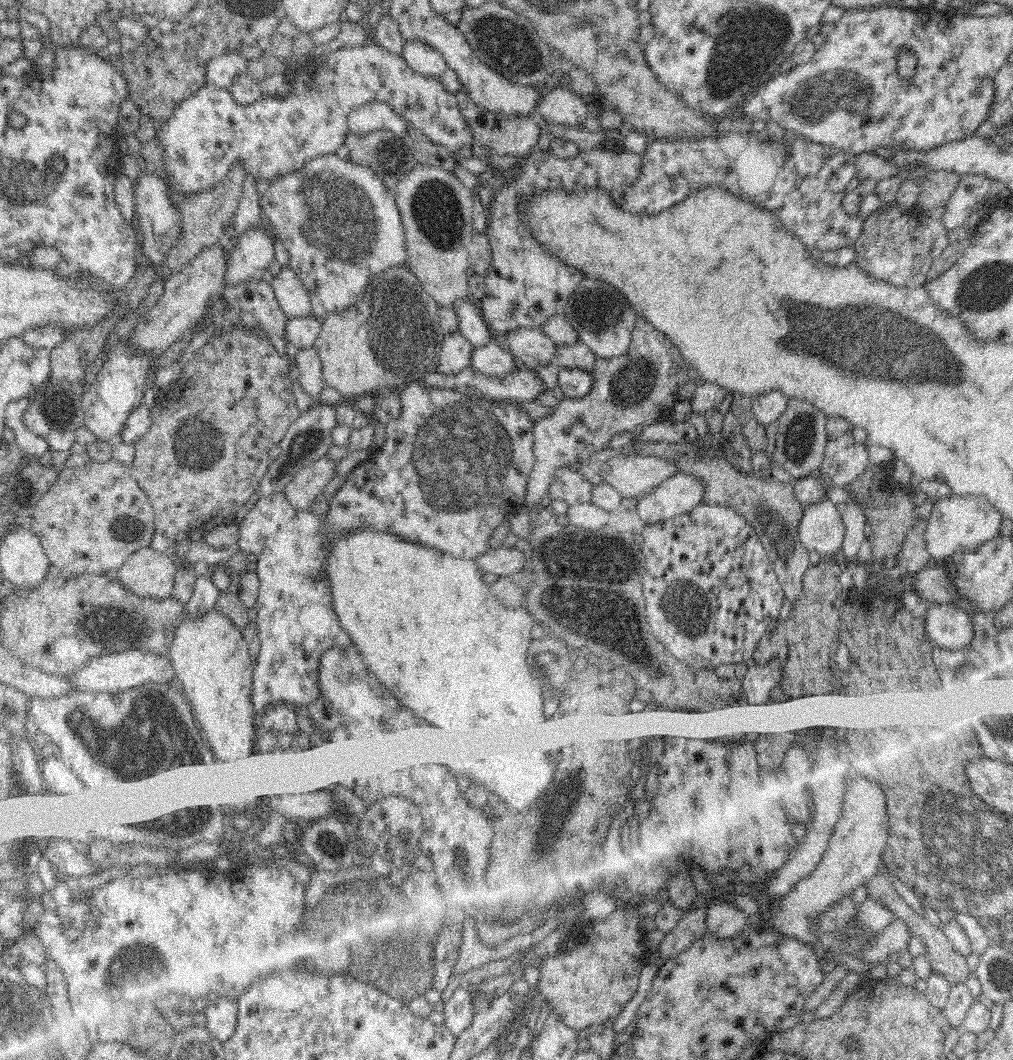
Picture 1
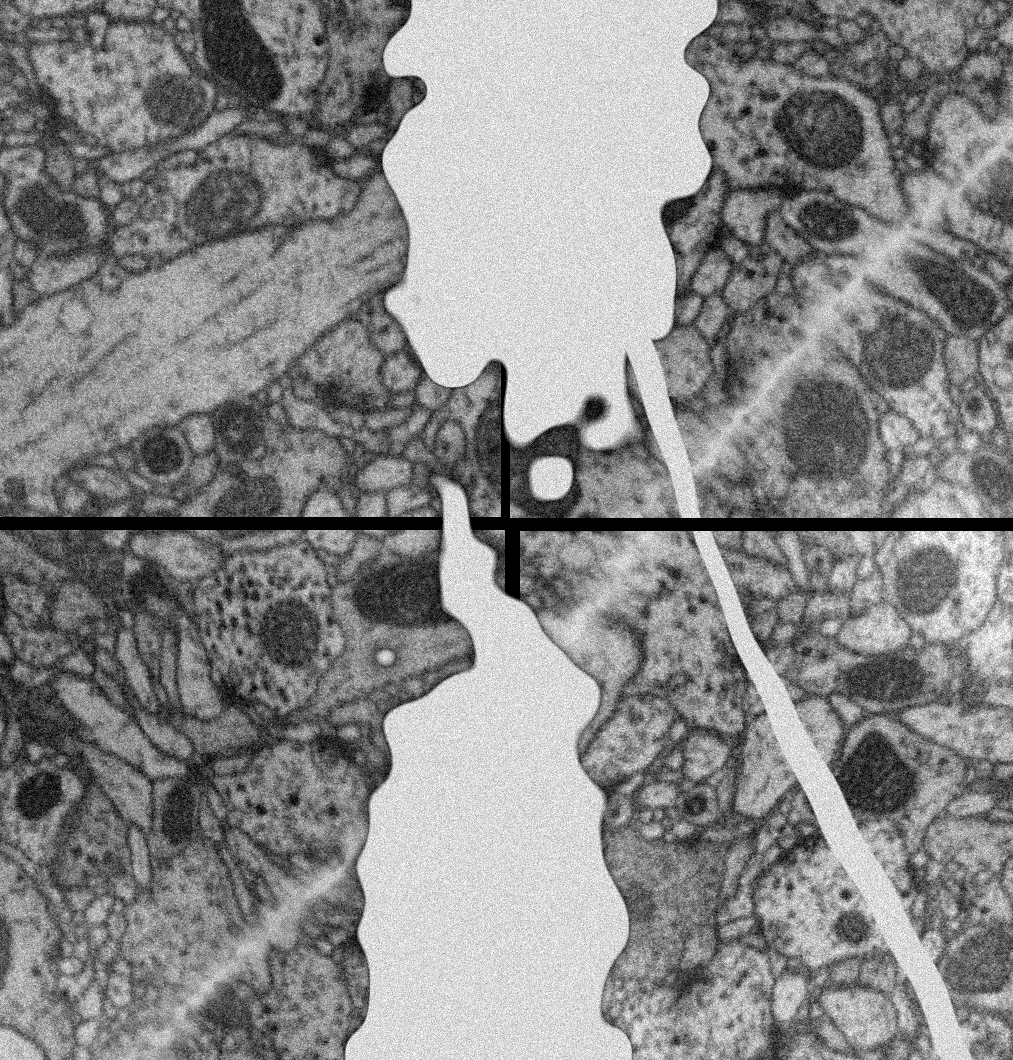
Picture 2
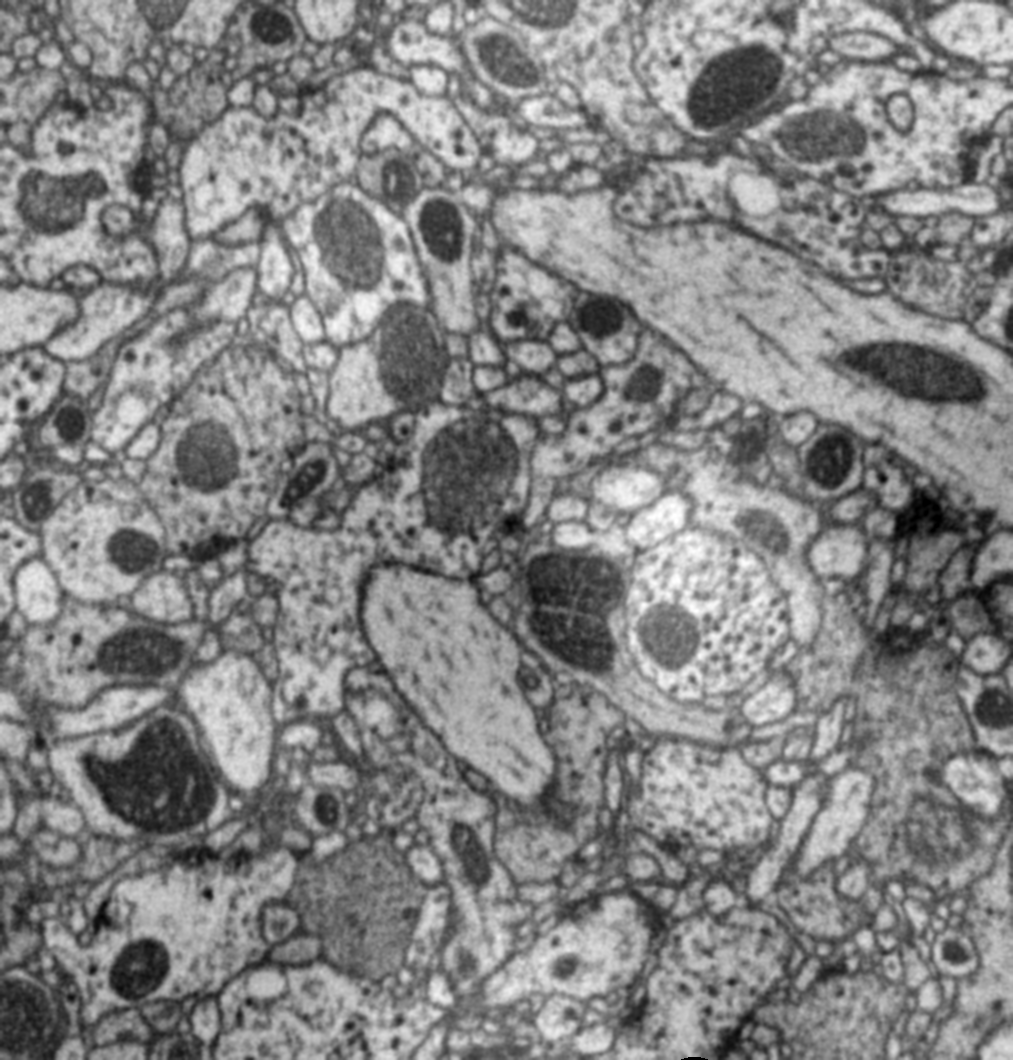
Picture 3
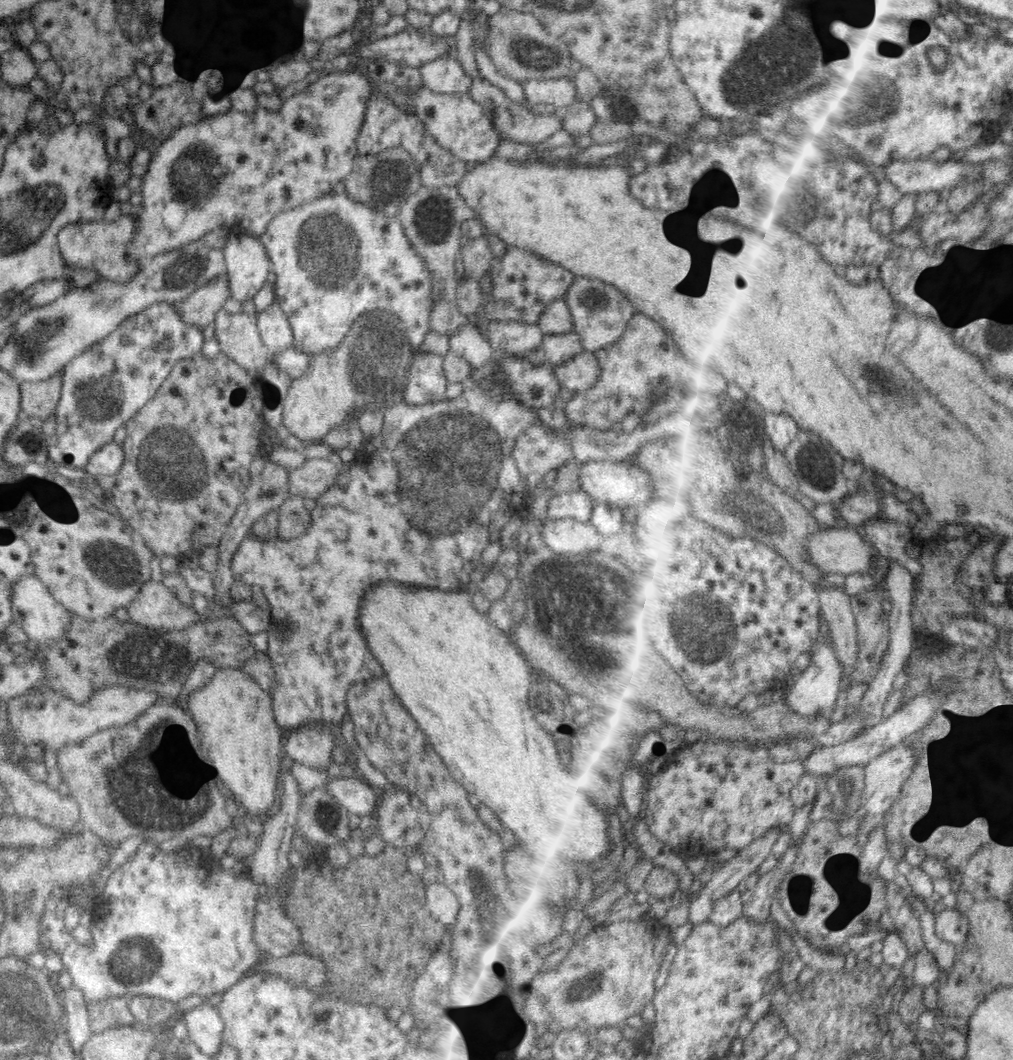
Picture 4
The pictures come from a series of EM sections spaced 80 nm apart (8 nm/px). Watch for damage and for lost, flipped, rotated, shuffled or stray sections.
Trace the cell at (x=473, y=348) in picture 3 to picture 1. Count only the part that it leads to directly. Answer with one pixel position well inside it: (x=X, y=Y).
(x=472, y=326)

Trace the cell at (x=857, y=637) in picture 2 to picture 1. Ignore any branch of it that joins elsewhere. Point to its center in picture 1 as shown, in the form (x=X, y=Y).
(x=149, y=573)

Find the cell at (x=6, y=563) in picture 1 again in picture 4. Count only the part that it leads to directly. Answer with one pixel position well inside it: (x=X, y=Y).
(x=36, y=611)

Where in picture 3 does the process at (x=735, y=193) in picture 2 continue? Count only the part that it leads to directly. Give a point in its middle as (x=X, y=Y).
(x=275, y=269)

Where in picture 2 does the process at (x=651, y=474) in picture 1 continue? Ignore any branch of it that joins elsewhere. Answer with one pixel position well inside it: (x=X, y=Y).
(x=382, y=474)

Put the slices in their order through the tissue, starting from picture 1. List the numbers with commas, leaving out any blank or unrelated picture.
1, 3, 4, 2

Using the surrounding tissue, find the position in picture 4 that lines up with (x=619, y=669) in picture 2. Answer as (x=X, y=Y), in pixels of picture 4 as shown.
(x=399, y=656)

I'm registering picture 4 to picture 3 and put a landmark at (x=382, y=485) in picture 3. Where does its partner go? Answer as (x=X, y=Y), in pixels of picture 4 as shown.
(x=351, y=488)

